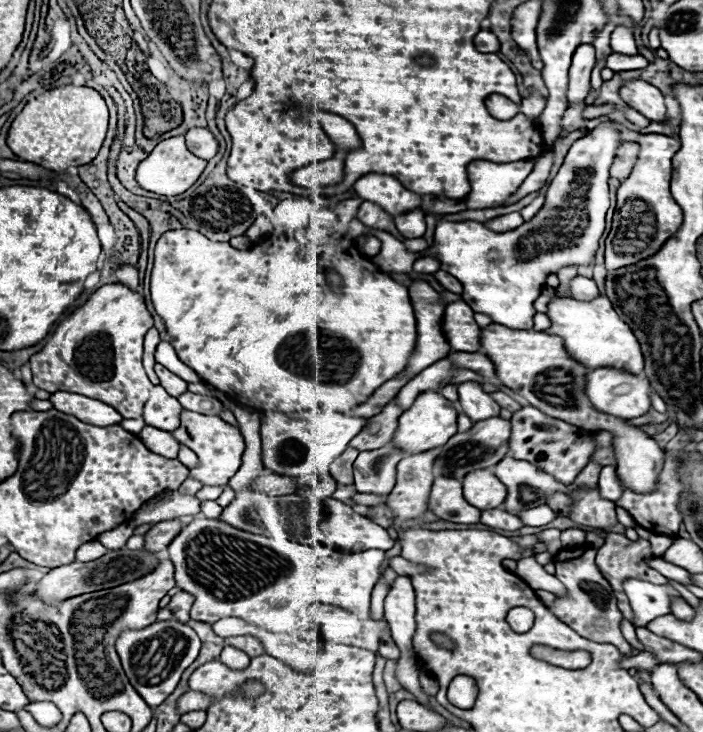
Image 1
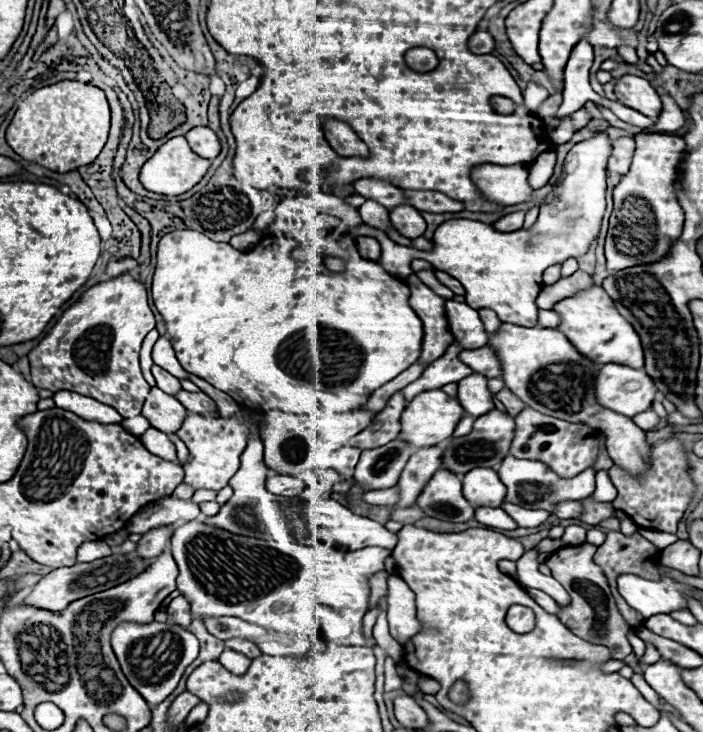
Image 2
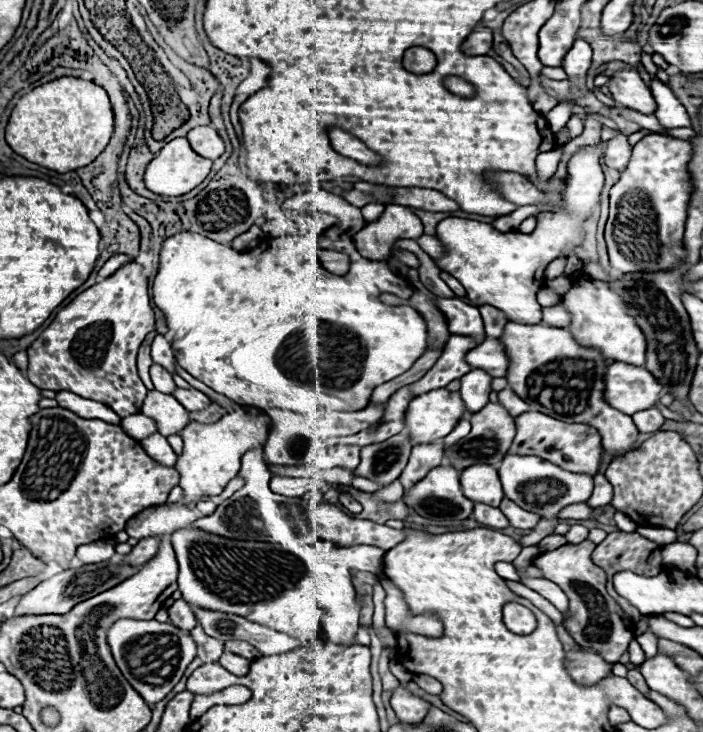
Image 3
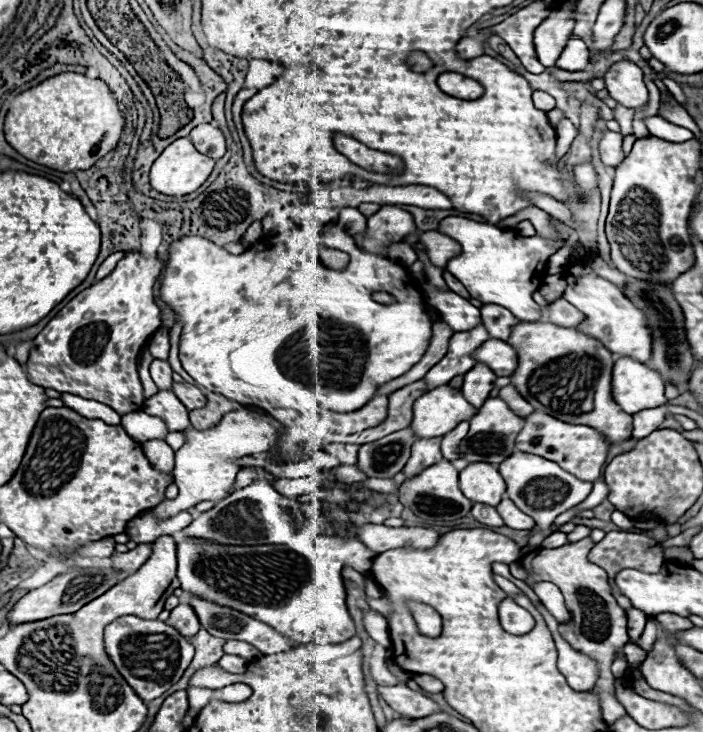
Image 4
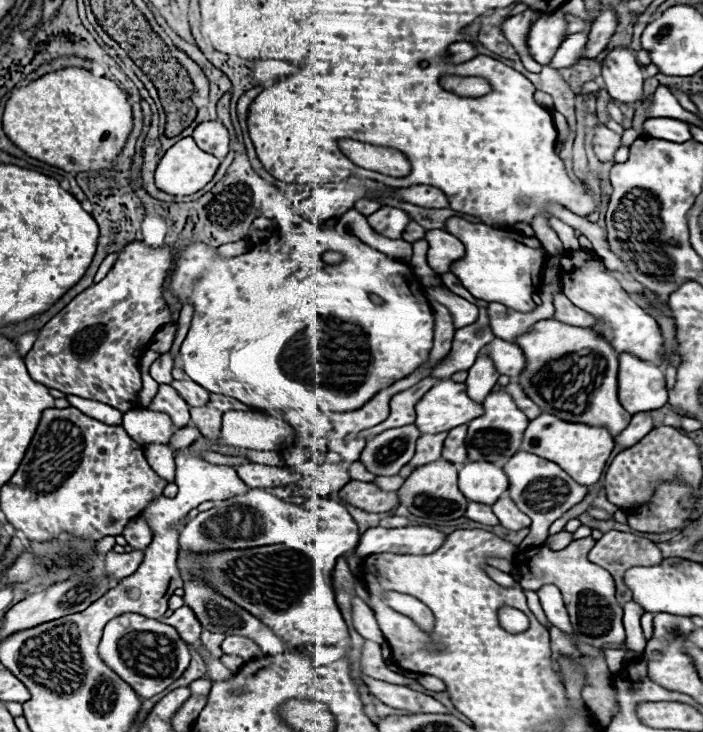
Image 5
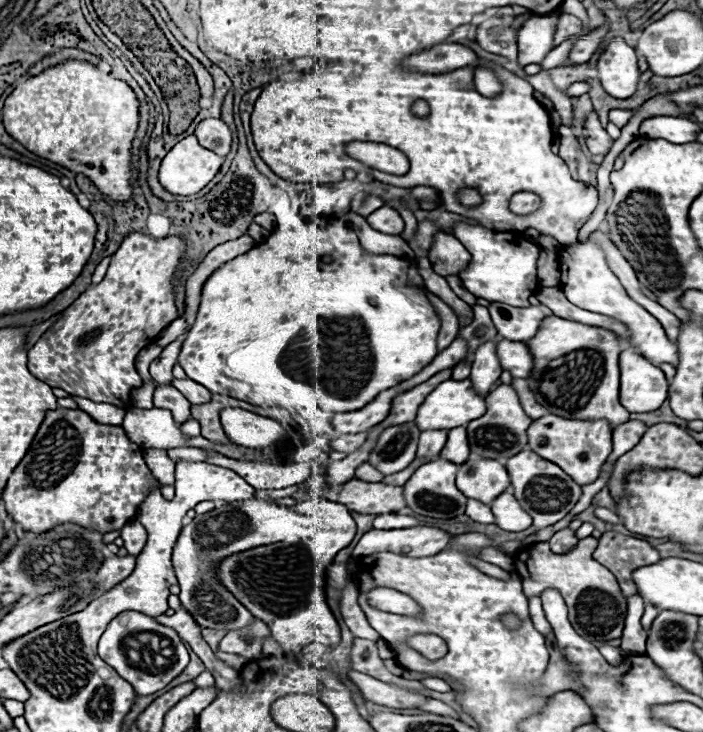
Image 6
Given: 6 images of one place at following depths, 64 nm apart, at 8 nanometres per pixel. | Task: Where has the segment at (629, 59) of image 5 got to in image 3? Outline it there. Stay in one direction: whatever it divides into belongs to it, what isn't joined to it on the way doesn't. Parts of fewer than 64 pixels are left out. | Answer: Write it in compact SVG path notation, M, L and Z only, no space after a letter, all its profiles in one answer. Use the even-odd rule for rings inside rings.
M620 70L616 72L610 82L610 92L616 104L622 104L626 108L644 112L644 114L654 114L656 112L656 102L650 92L650 88L644 84L640 78L638 70Z

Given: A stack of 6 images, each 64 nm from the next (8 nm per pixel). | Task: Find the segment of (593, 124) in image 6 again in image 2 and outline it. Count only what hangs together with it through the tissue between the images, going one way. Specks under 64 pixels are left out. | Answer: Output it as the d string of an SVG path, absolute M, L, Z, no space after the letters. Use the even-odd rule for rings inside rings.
M618 138L618 140L614 140L612 156L610 156L610 160L608 160L608 170L610 170L610 172L616 172L616 174L620 174L620 176L624 176L624 174L630 170L634 150L636 150L634 138Z

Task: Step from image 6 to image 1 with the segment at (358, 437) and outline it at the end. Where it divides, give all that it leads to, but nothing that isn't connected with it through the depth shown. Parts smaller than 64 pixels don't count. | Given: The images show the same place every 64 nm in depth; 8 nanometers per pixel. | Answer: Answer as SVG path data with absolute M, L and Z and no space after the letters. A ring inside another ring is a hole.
M348 448L342 456L338 456L332 464L330 464L330 472L334 476L334 480L338 484L354 484L354 478L352 478L352 464L358 456L358 450L354 448Z

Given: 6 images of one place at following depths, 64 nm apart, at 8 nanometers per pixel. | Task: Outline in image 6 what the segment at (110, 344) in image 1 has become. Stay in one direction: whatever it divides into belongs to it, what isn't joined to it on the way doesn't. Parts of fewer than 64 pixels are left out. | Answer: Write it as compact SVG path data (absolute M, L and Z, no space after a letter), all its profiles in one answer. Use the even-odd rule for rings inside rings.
M138 232L126 236L122 246L112 254L112 262L104 280L82 292L28 350L28 370L38 380L46 382L52 388L62 388L70 396L90 398L94 402L106 402L126 410L132 390L142 386L142 378L134 366L138 352L152 344L154 338L172 320L178 318L172 296L172 280L174 272L178 272L182 266L184 252L186 244L178 236L162 240L152 240Z

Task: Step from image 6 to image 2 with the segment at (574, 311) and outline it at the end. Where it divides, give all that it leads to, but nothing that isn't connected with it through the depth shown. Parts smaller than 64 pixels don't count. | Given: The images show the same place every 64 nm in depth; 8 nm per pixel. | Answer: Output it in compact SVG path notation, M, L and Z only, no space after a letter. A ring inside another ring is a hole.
M540 310L538 312L538 326L544 326L544 328L556 328L560 324L560 318L556 312L552 310Z

